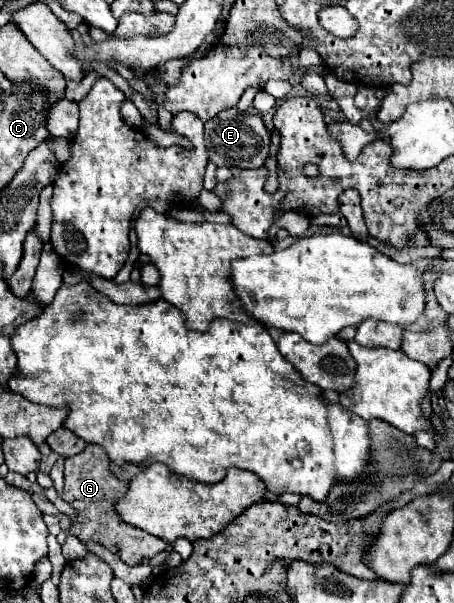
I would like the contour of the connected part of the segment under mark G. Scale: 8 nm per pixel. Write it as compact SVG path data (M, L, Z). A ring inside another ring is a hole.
M90 443L82 453L66 459L66 469L64 469L66 485L64 485L62 499L68 501L78 511L78 517L74 519L74 525L68 531L62 531L58 535L58 541L64 543L66 535L72 533L78 539L98 541L106 549L116 553L126 565L136 565L140 559L150 559L150 557L158 555L160 551L164 551L166 543L162 539L142 531L142 529L136 529L132 525L124 525L124 521L120 521L118 513L114 511L114 503L116 503L116 497L120 497L126 491L128 483L116 479L110 473L108 463L110 461L108 461L106 451L94 443Z

